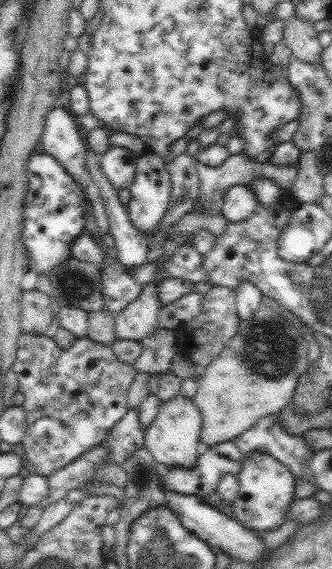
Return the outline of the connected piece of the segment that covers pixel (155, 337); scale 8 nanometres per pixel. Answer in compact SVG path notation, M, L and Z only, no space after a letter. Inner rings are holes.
M159 328L153 335L144 337L139 341L142 345L142 353L136 359L136 371L148 371L148 373L163 374L171 371L171 361L180 350L174 330ZM144 359L144 369L140 369L140 361Z

